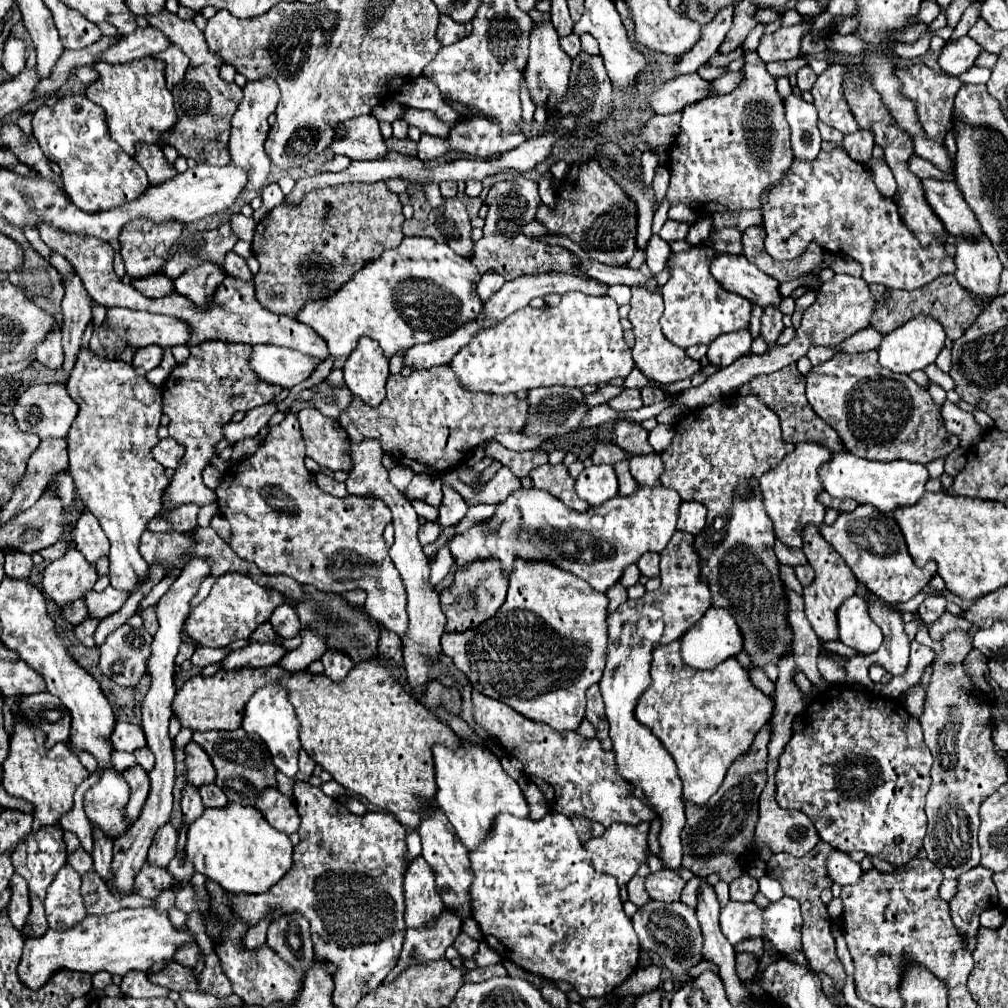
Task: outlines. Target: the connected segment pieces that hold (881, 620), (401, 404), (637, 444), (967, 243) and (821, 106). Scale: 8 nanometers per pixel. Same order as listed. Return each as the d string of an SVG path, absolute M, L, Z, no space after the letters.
M858 584L856 594L868 602L868 612L870 612L872 620L884 632L884 642L882 642L880 650L876 650L874 654L864 656L864 660L868 664L880 662L886 668L886 672L890 672L892 676L902 676L908 668L908 662L910 662L910 658L908 658L910 656L910 640L904 632L902 616L898 612L886 608L886 602L882 602L874 594L870 594L860 584Z
M432 366L430 370L414 370L410 376L392 374L386 382L388 396L376 408L366 406L358 396L352 396L350 406L340 414L340 424L348 432L350 440L362 440L362 436L374 438L380 442L382 452L394 456L400 464L414 470L414 474L426 474L426 470L434 474L442 474L458 466L464 460L464 454L476 448L480 442L492 438L498 432L522 432L528 420L528 400L518 398L516 394L496 396L496 394L470 394L470 390L462 390L462 382L454 378L450 366Z
M614 420L614 442L630 456L650 454L654 448L648 444L648 430L632 420Z
M988 236L980 240L972 238L954 238L956 240L956 280L968 290L970 296L978 300L978 306L984 310L990 300L998 296L1000 272L1004 270L996 250L992 248Z
M832 64L824 74L818 76L812 88L812 96L814 96L814 106L822 122L840 130L842 134L858 132L858 124L844 102L844 84L842 84L840 64Z

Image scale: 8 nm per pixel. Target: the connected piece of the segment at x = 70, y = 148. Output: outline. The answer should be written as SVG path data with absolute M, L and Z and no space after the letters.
M66 94L54 106L40 106L34 112L32 128L44 156L60 166L64 190L80 210L112 210L130 202L130 198L138 198L150 186L142 166L110 138L102 106L90 102L84 94Z

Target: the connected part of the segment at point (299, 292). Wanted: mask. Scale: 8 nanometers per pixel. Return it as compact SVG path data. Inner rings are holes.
M354 182L330 186L310 192L298 206L276 206L258 222L252 240L252 252L260 262L260 270L254 276L258 302L276 314L294 318L294 314L310 300L332 296L342 284L352 278L352 274L362 270L362 266L366 266L370 258L380 258L386 248L398 246L398 242L402 242L404 238L402 222L404 216L398 194L392 194L384 182Z

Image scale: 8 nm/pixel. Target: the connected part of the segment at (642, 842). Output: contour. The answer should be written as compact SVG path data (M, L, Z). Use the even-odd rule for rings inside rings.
M616 822L610 828L606 828L602 838L592 838L584 844L584 848L592 854L592 864L598 872L610 874L618 880L618 884L626 884L636 872L638 866L648 862L648 832L650 832L650 822L642 822L638 826Z

